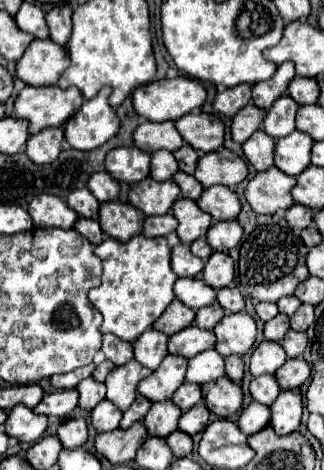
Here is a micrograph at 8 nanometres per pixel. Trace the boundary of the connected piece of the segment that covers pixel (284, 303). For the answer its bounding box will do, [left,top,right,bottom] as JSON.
[276,296,300,316]

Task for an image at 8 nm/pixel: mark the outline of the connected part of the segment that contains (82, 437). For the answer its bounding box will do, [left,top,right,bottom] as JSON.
[58,418,88,448]

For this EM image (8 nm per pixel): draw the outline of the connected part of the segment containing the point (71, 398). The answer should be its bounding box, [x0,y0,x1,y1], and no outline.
[34,390,78,416]

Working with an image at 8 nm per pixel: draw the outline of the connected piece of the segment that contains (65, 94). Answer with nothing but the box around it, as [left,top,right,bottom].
[14,86,84,134]

